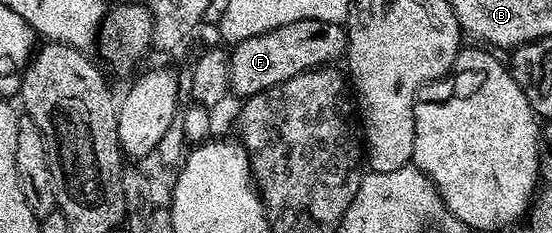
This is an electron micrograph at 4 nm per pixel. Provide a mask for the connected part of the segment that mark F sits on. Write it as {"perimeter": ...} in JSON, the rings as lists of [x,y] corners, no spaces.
{"perimeter":[[[318,19],[292,22],[269,33],[238,41],[228,59],[230,63],[229,90],[233,94],[237,93],[240,99],[247,99],[286,79],[294,79],[294,75],[304,73],[307,69],[331,66],[339,57],[341,60],[347,54],[348,42],[348,35],[343,24],[322,22]]]}

